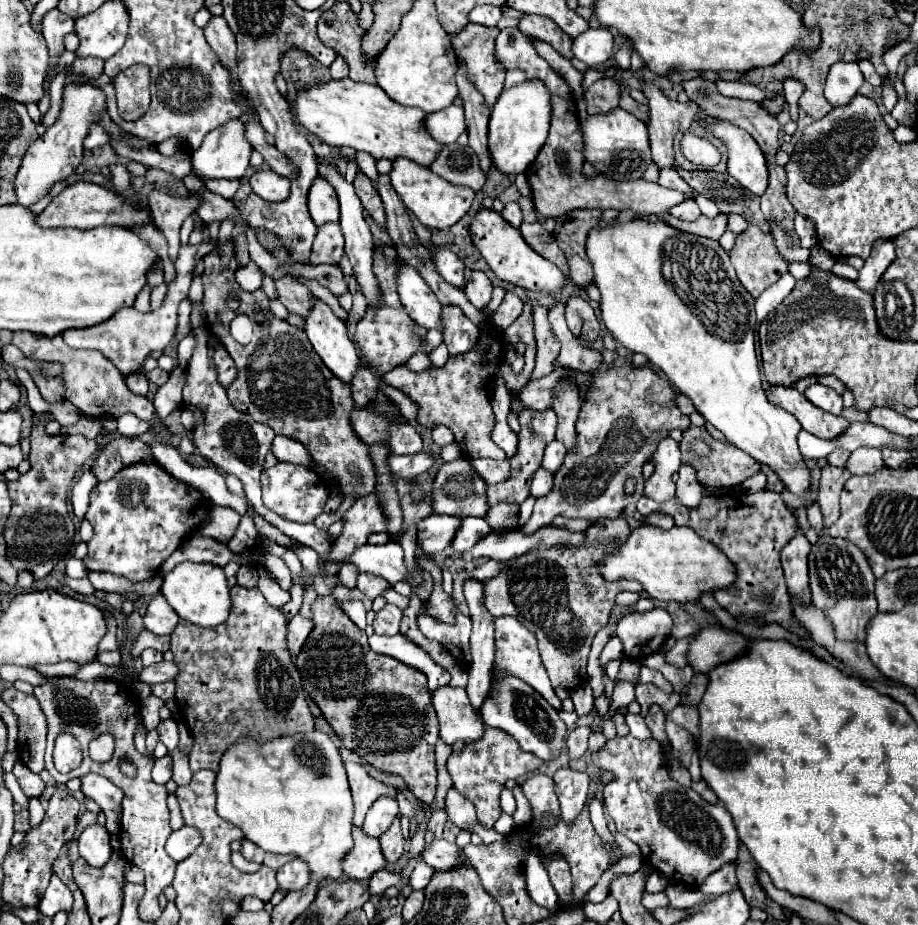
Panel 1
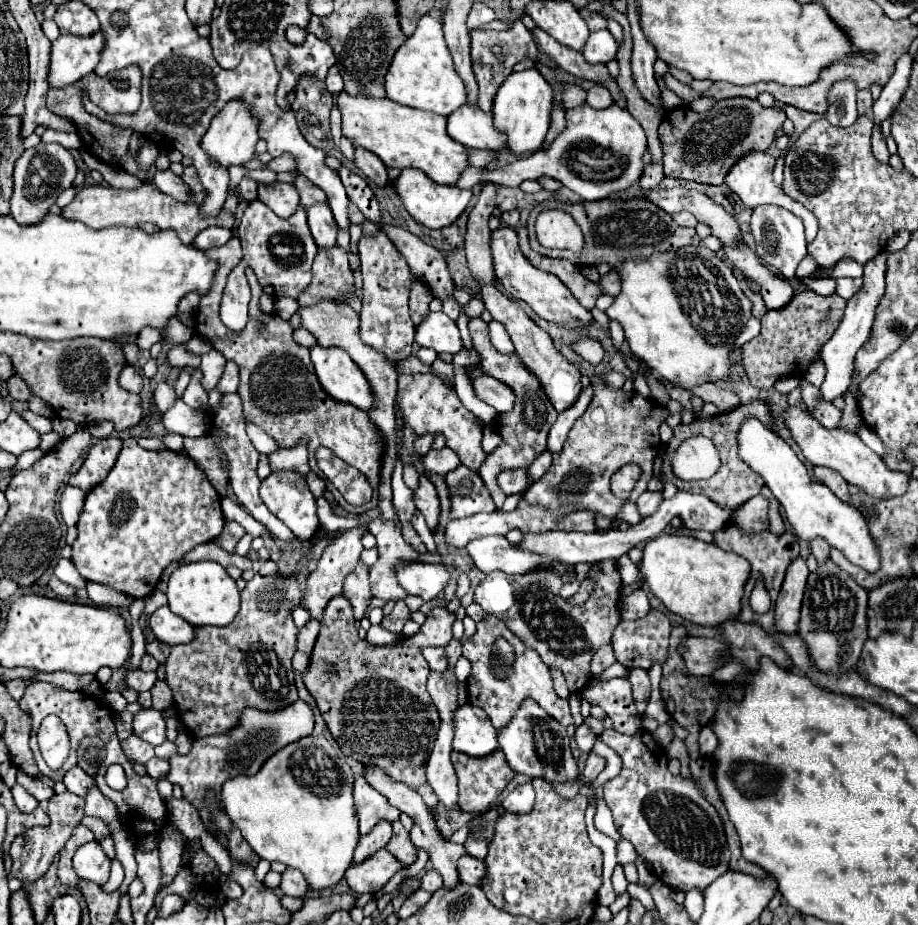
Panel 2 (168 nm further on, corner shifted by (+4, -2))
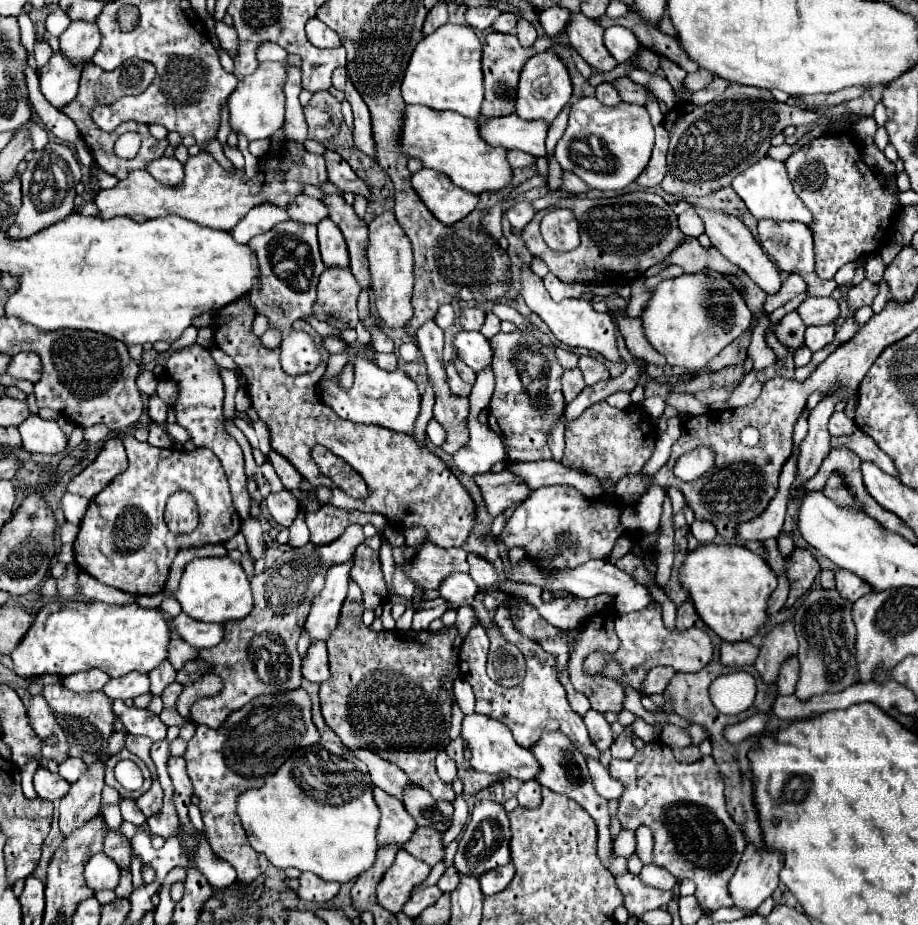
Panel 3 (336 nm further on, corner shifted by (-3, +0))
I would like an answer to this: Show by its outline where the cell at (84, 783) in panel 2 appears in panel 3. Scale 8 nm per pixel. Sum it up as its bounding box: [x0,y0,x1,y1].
[60,758,86,782]

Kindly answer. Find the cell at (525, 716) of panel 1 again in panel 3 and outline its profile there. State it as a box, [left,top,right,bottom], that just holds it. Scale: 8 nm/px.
[532,732,628,876]

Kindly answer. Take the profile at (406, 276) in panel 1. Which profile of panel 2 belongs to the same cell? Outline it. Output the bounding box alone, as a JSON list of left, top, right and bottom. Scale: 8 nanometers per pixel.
[415,312,463,354]

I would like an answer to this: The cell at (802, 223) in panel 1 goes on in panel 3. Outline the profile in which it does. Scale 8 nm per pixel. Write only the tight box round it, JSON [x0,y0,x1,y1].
[732,158,812,224]

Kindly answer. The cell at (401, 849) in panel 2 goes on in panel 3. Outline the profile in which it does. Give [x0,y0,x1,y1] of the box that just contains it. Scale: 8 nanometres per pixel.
[404,828,444,866]

